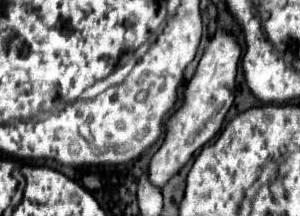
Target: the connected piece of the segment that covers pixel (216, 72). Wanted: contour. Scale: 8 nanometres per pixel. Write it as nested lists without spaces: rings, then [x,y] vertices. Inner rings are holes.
[[[217,33],[207,45],[195,75],[185,85],[183,105],[169,117],[165,125],[163,143],[151,159],[149,177],[157,187],[163,187],[191,159],[191,155],[221,129],[223,119],[235,95],[235,75],[237,75],[239,55],[241,55],[241,47],[227,33]]]

